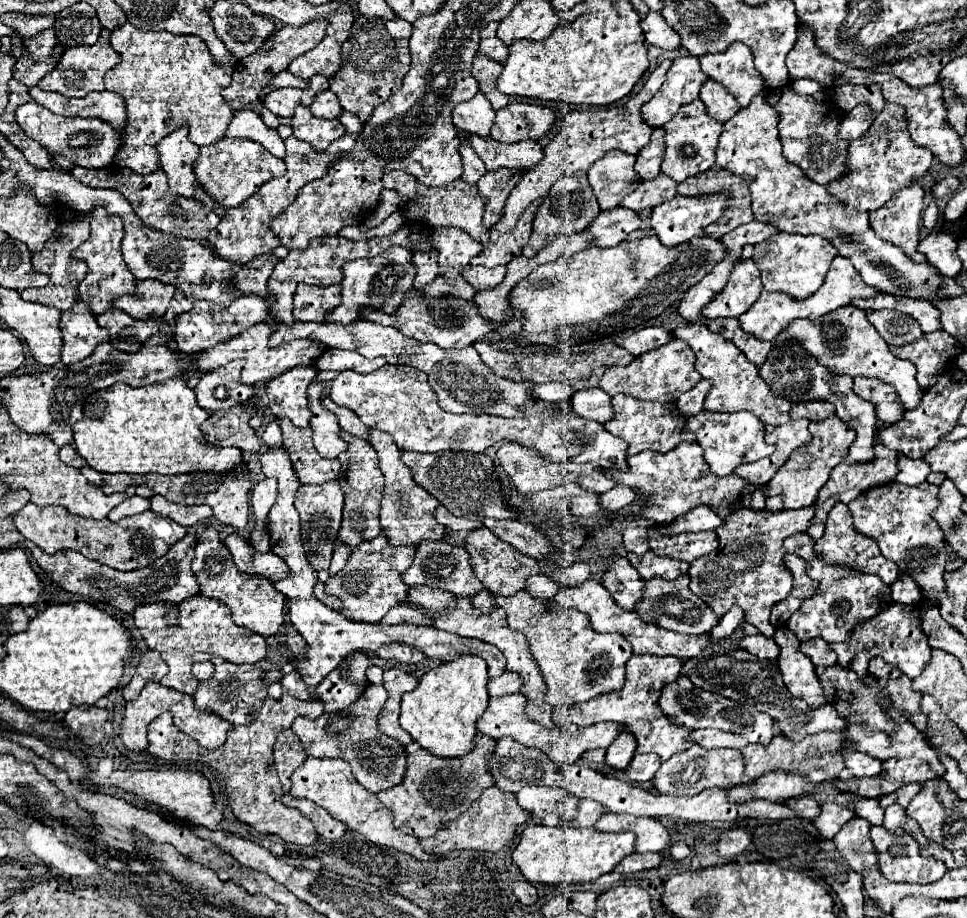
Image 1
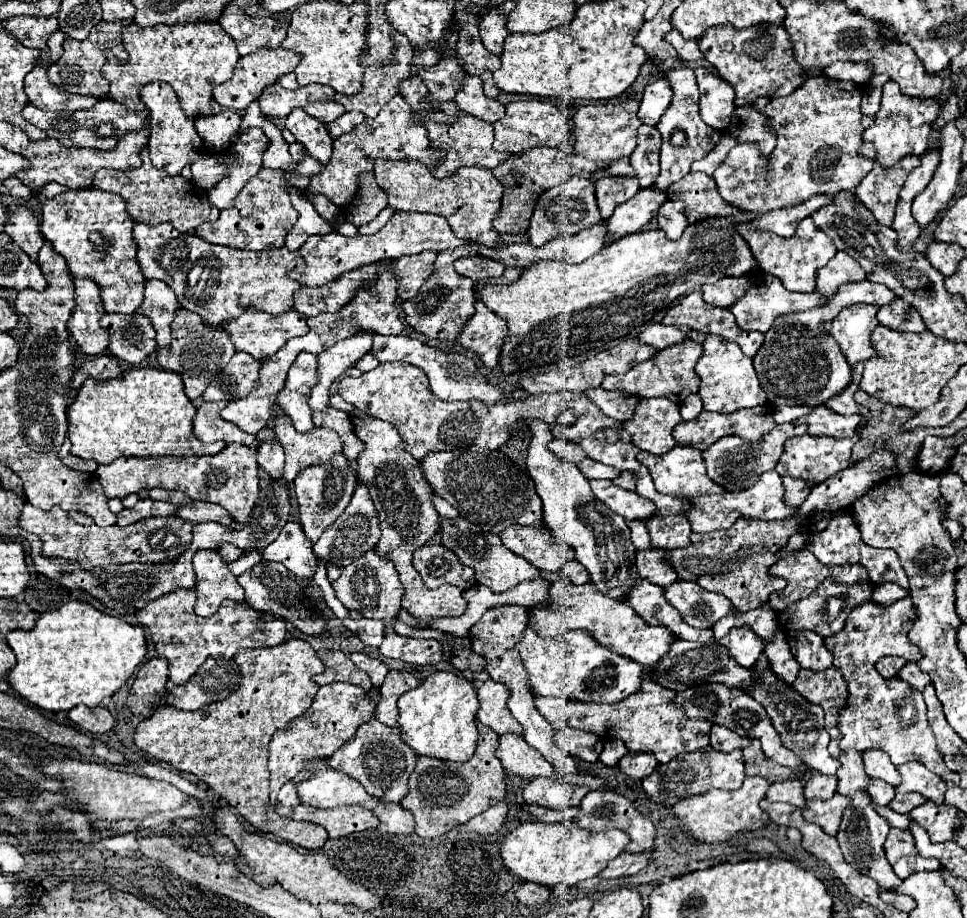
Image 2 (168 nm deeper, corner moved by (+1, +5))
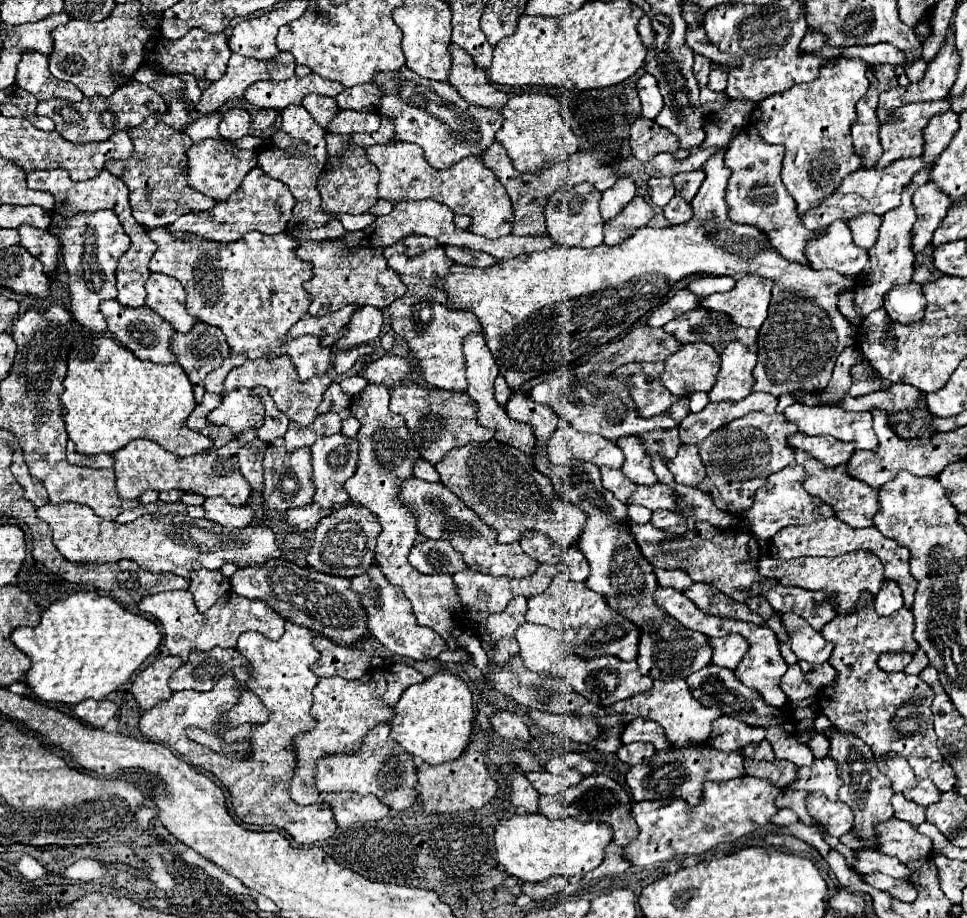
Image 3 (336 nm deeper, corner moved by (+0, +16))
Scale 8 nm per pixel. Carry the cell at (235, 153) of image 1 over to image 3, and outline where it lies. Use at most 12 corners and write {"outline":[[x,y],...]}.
{"outline":[[259,110],[253,126],[265,130],[275,124],[279,110]]}

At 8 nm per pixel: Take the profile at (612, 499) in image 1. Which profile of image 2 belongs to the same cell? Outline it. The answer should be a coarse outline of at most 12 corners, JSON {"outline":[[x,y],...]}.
{"outline":[[622,471],[612,483],[634,491],[636,479],[628,471]]}

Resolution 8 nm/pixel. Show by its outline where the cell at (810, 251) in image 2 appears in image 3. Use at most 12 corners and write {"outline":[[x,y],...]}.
{"outline":[[743,128],[731,142],[729,218],[763,228],[781,256],[807,264],[819,236],[781,182],[783,146]]}

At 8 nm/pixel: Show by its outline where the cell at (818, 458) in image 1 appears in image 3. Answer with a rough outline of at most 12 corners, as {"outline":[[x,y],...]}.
{"outline":[[831,436],[787,438],[789,446],[823,460],[823,464],[849,462],[855,448]]}

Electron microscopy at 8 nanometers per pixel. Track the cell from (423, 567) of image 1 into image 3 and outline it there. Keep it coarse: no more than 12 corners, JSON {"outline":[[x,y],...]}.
{"outline":[[425,540],[409,562],[421,574],[467,568],[449,540]]}

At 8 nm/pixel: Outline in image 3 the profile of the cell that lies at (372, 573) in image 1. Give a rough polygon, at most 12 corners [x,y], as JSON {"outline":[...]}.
{"outline":[[377,566],[351,578],[371,634],[393,654],[429,660],[447,648],[417,624]]}

